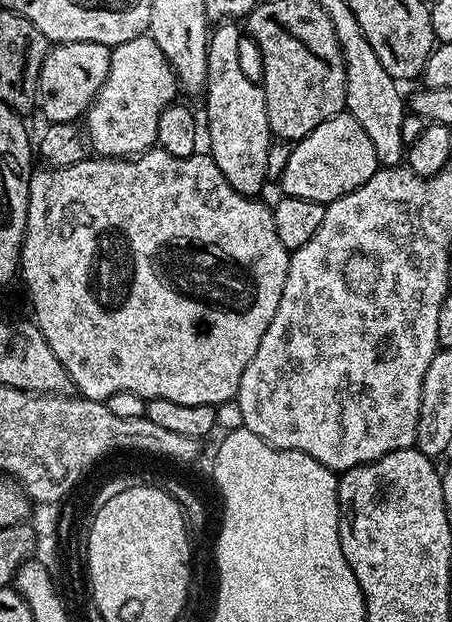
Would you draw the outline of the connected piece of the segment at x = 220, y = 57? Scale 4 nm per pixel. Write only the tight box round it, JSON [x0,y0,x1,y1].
[205,22,273,198]

